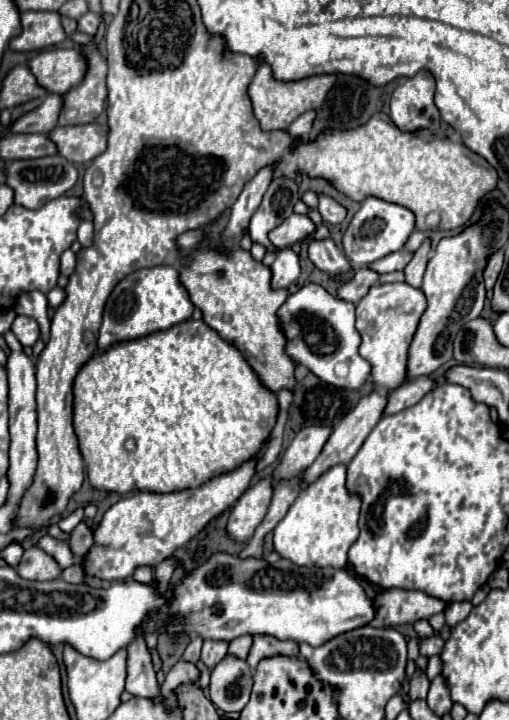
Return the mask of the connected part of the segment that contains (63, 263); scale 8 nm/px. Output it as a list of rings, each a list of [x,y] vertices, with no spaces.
[[[69,248],[61,255],[60,259],[60,276],[57,285],[65,288],[68,284],[70,275],[74,272],[76,266],[76,256]]]

